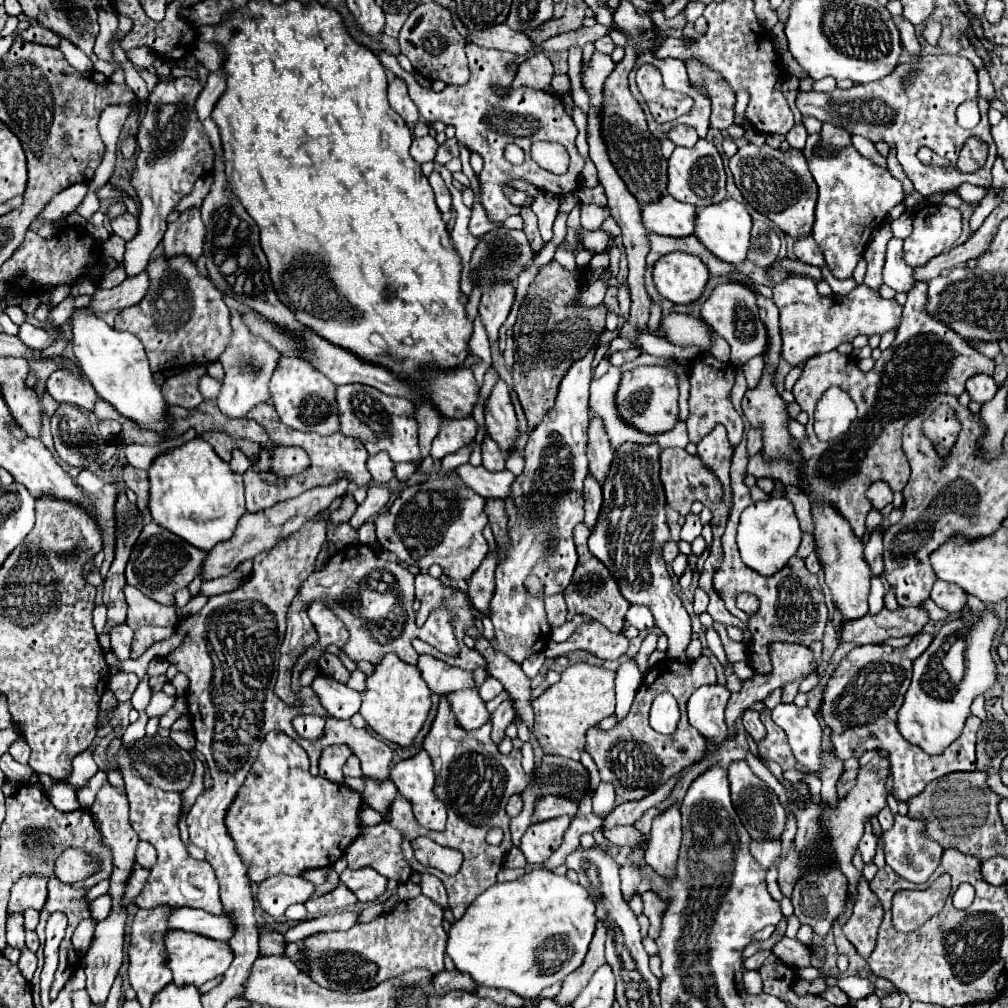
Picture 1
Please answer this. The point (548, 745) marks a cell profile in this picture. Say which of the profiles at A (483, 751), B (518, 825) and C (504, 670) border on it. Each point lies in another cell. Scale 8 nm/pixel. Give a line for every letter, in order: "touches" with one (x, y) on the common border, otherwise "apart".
A: apart
B: touches (562, 756)
C: touches (533, 714)

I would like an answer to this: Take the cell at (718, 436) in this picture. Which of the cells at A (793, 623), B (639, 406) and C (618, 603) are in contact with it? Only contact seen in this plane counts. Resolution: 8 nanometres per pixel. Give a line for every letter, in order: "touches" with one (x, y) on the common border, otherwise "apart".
A: touches (730, 479)
B: apart
C: apart

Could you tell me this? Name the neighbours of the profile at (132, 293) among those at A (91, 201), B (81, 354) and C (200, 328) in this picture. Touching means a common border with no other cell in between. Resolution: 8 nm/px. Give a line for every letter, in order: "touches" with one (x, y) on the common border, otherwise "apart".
A: apart
B: touches (93, 311)
C: touches (145, 295)

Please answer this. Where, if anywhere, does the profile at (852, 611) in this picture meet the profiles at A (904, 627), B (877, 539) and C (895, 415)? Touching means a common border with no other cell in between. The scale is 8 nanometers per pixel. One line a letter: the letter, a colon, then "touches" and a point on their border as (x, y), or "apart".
A: touches (857, 618)
B: touches (866, 560)
C: touches (842, 516)

